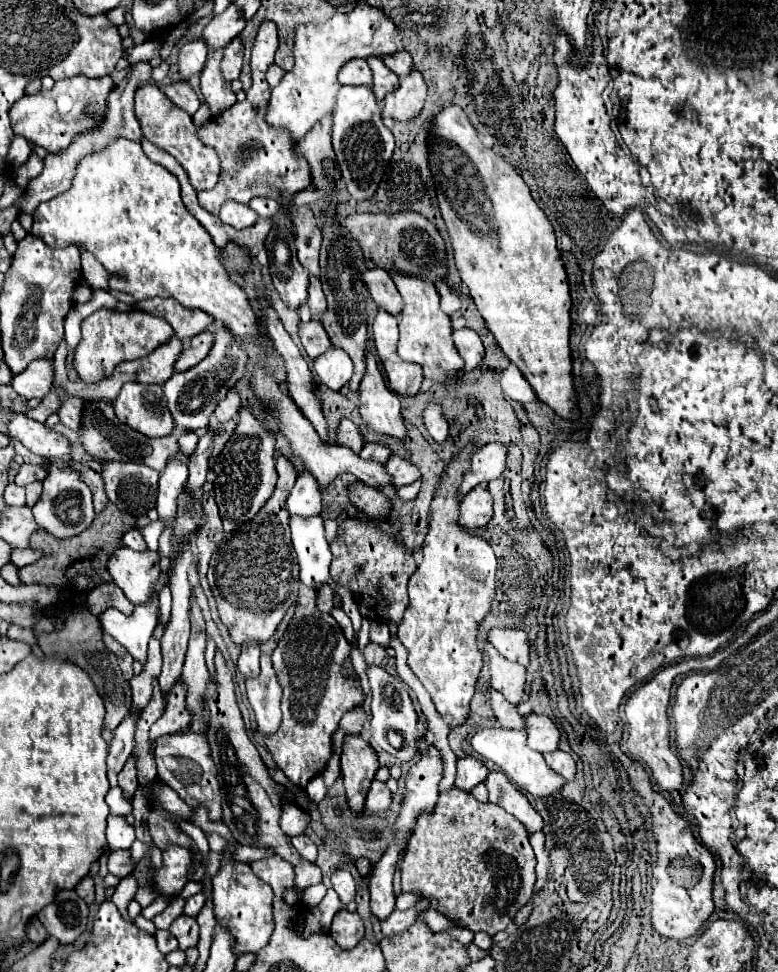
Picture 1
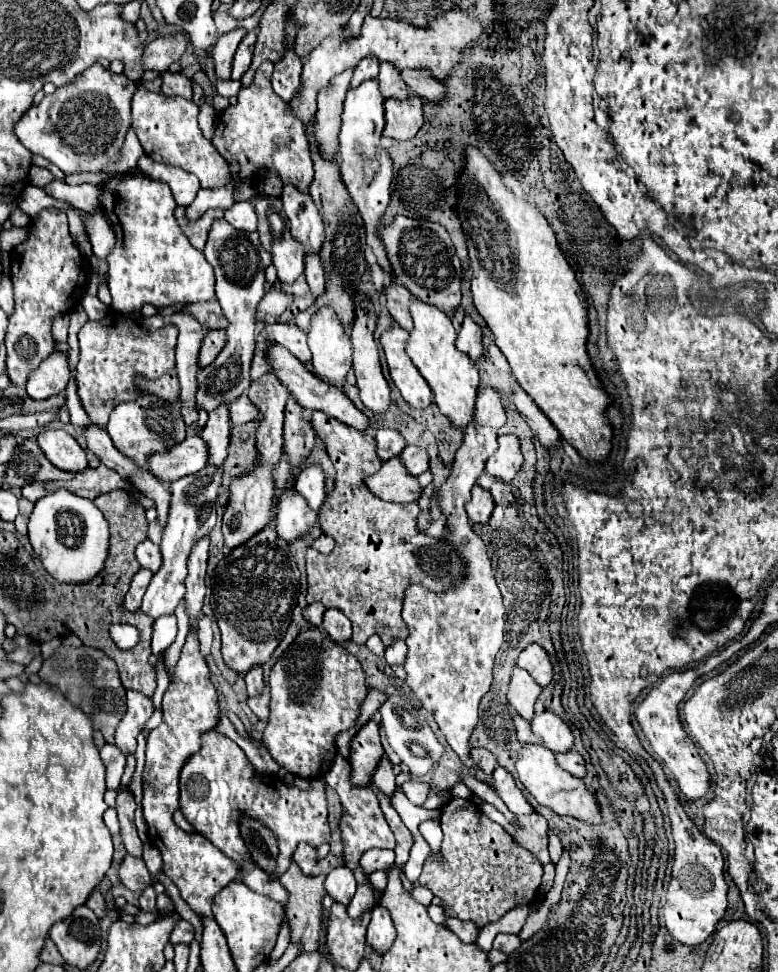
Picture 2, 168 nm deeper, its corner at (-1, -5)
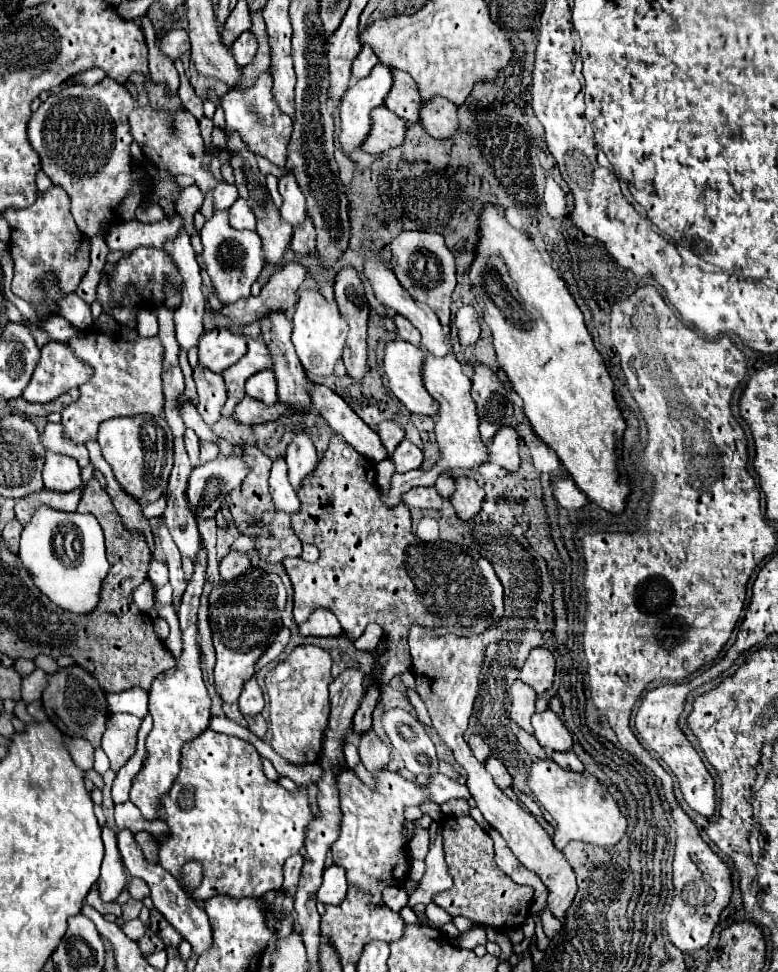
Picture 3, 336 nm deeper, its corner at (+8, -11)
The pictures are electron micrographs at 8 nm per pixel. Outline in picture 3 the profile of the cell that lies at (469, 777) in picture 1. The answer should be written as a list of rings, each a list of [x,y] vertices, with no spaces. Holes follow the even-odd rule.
[[[475,735],[475,737],[471,737],[469,739],[469,747],[471,747],[471,751],[473,751],[473,755],[477,757],[477,761],[487,761],[487,757],[489,757],[489,747],[487,747],[487,743],[479,737],[479,735]]]

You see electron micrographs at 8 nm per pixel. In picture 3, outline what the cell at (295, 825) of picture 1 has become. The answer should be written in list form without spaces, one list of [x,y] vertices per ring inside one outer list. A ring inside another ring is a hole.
[[[207,729],[201,737],[183,745],[181,771],[161,801],[159,819],[167,821],[171,829],[169,841],[159,847],[159,865],[171,875],[175,875],[187,859],[197,859],[205,867],[203,883],[193,893],[193,899],[205,901],[215,895],[259,899],[267,891],[279,891],[283,887],[283,863],[305,845],[305,833],[313,821],[313,813],[305,785],[299,785],[297,791],[283,789],[263,775],[261,755],[251,743]]]

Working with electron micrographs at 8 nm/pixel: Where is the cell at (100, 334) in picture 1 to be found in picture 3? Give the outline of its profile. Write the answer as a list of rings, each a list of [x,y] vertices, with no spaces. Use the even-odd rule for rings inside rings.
[[[85,331],[69,339],[69,347],[77,359],[85,361],[93,369],[91,379],[81,385],[81,397],[75,403],[67,405],[61,413],[63,431],[75,443],[95,439],[99,423],[113,417],[131,417],[139,413],[161,415],[165,399],[161,381],[165,351],[161,349],[159,337],[137,337],[135,341],[125,341],[101,331]]]

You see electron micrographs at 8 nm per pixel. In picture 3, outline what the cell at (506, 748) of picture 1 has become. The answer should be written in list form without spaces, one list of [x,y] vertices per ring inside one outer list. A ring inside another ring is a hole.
[[[539,759],[527,771],[527,787],[533,799],[537,799],[537,803],[547,809],[557,823],[553,835],[553,843],[557,849],[563,849],[573,839],[601,847],[615,845],[627,829],[627,821],[621,815],[615,799],[591,775],[571,773],[551,759]]]

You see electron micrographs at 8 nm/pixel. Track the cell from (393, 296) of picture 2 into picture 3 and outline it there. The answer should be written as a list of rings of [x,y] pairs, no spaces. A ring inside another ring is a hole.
[[[395,315],[393,321],[395,321],[395,327],[397,327],[397,337],[399,337],[399,339],[405,339],[405,341],[409,341],[409,343],[413,343],[413,345],[419,345],[419,343],[421,343],[419,331],[417,331],[405,317]]]

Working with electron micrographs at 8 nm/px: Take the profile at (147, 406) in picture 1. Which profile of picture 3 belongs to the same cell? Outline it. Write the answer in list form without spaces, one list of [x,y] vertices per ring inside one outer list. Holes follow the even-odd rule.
[[[113,417],[101,423],[97,437],[103,457],[113,467],[113,473],[121,487],[135,499],[149,503],[157,501],[167,489],[167,479],[173,467],[173,433],[163,419],[159,417]]]

